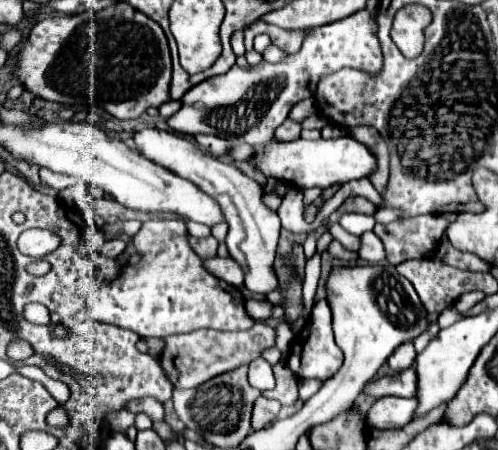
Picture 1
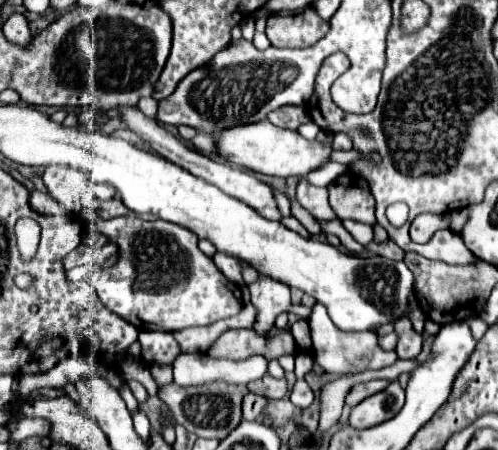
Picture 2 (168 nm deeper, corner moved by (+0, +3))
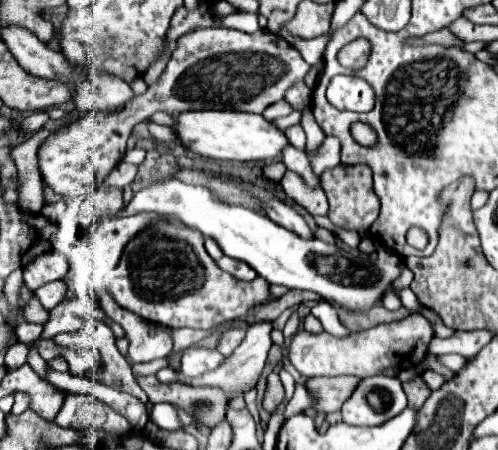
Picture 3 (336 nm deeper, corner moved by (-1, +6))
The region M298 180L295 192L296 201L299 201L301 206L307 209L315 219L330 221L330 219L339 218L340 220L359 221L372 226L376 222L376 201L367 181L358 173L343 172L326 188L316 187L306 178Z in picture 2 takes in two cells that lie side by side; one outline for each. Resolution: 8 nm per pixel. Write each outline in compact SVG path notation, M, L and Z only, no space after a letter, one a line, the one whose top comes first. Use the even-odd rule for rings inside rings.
M343 172L326 187L328 203L340 220L352 220L374 225L376 201L367 181L358 173Z
M299 178L296 188L296 201L307 209L315 219L330 221L336 215L328 203L328 190L324 187L316 187L306 178Z

